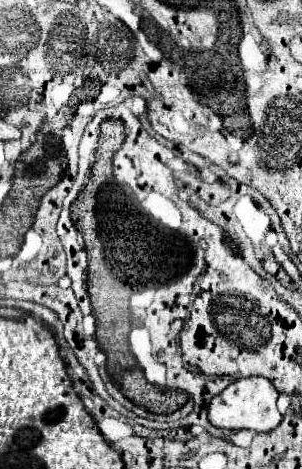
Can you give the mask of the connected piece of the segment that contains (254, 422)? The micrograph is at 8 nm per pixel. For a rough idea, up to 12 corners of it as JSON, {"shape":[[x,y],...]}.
{"shape":[[266,377],[238,379],[210,401],[228,431],[272,431],[282,421]]}

